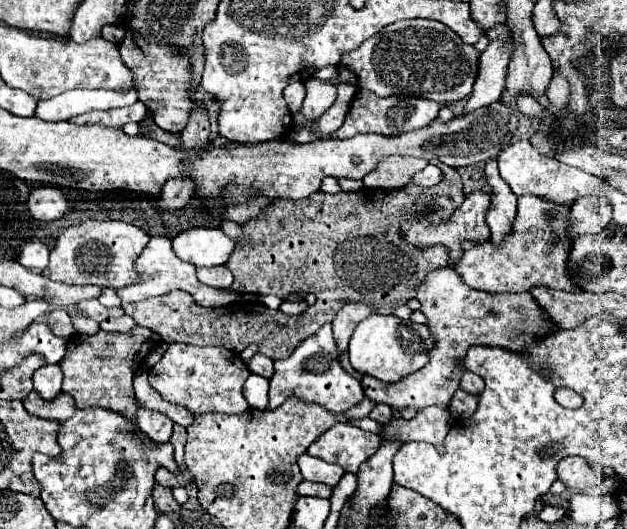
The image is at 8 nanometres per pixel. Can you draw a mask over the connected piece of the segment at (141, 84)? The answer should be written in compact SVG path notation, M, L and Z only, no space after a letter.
M127 28L125 40L119 44L119 52L123 62L131 68L137 84L137 94L139 100L153 112L153 120L161 130L179 134L183 132L187 118L193 110L193 100L187 96L191 94L191 60L187 52L175 52L165 44L157 42L147 42L139 32Z

